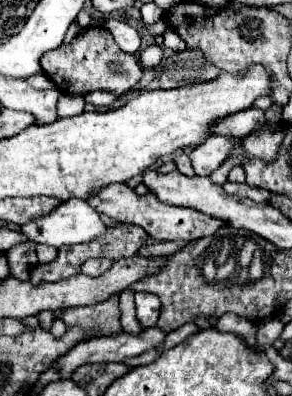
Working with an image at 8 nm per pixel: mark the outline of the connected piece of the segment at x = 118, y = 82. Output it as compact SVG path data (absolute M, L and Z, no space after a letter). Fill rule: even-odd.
M88 28L86 32L76 36L70 44L62 44L58 50L46 54L46 58L42 58L42 70L62 94L72 96L86 96L88 92L94 90L108 90L116 96L122 96L142 78L138 54L122 52L108 30L94 30L94 28ZM110 62L116 62L120 66L120 74L110 72L108 68Z

